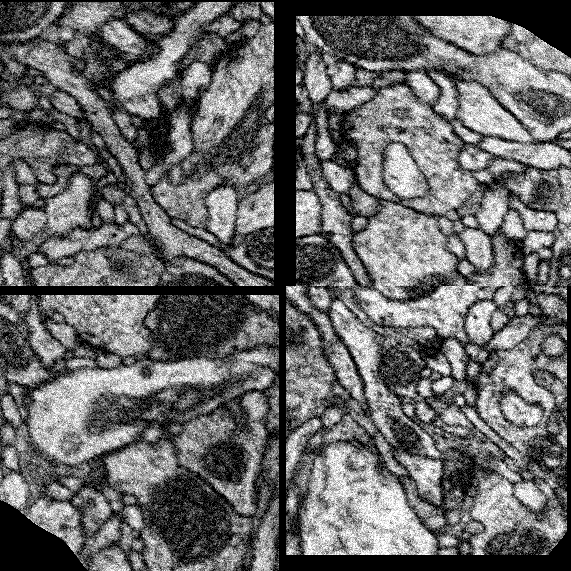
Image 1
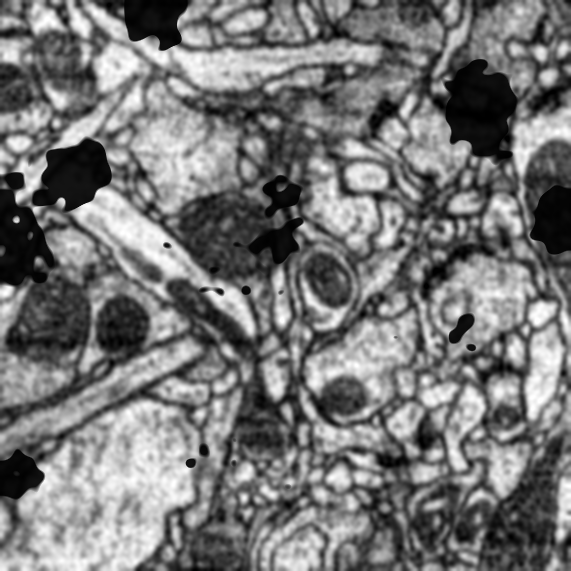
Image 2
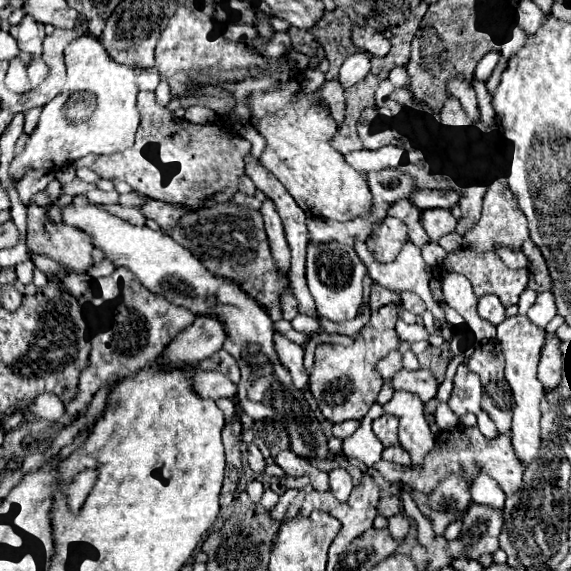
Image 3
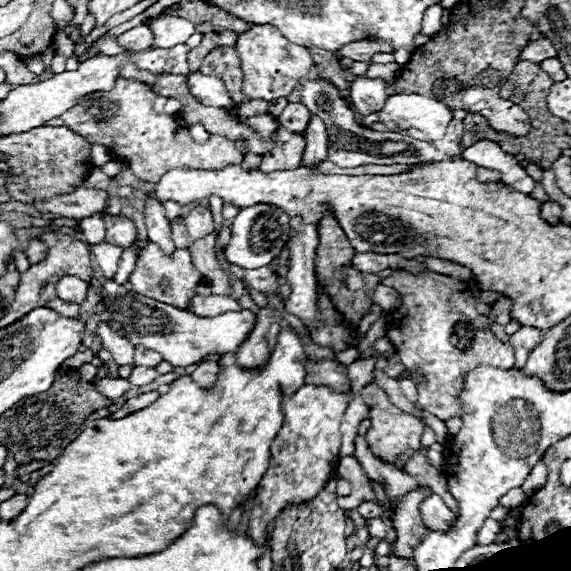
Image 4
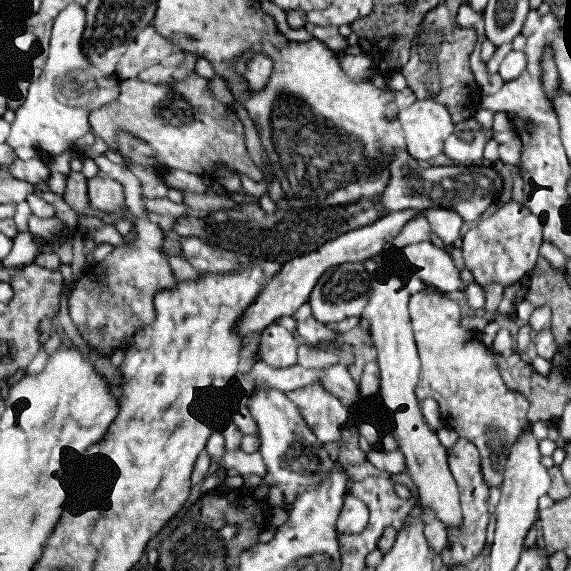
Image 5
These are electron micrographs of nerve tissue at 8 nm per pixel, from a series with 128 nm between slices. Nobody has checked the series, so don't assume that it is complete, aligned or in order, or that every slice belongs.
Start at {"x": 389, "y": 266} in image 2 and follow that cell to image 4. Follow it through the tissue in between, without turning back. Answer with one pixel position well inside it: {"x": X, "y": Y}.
{"x": 287, "y": 152}

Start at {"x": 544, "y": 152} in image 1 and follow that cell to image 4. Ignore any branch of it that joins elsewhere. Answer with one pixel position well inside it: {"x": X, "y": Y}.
{"x": 209, "y": 90}

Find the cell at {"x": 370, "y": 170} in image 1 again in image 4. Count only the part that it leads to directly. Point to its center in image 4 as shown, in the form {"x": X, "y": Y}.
{"x": 223, "y": 62}

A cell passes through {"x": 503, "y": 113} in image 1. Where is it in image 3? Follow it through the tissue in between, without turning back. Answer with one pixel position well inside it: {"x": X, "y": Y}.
{"x": 521, "y": 342}

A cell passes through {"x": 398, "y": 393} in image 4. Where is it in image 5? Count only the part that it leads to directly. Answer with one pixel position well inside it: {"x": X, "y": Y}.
{"x": 152, "y": 205}

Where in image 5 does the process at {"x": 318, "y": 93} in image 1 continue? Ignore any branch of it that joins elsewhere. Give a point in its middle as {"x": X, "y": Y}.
{"x": 286, "y": 293}

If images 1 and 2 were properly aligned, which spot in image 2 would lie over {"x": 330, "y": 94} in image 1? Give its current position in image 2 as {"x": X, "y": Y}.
{"x": 484, "y": 214}

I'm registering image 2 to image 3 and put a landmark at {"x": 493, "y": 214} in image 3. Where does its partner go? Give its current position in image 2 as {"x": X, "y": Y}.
{"x": 495, "y": 224}

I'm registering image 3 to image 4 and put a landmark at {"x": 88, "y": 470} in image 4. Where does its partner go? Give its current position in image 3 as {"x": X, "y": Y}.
{"x": 178, "y": 523}

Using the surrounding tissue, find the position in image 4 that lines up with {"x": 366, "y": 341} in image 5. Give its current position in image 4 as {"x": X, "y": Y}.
{"x": 207, "y": 218}

